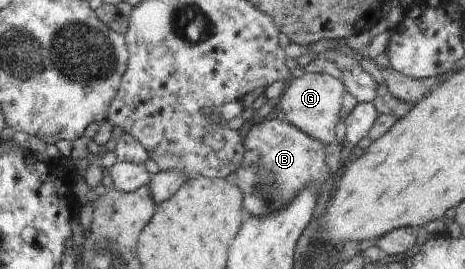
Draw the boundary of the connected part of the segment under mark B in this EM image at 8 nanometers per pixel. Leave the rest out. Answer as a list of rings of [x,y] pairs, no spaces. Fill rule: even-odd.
[[[279,119],[264,120],[260,124],[254,124],[250,132],[243,139],[245,156],[243,162],[236,170],[236,185],[243,193],[243,208],[254,217],[265,216],[278,209],[284,209],[290,203],[302,187],[308,183],[314,183],[318,190],[325,180],[329,178],[329,169],[325,162],[325,148],[318,140],[307,136],[292,124],[286,124]]]

